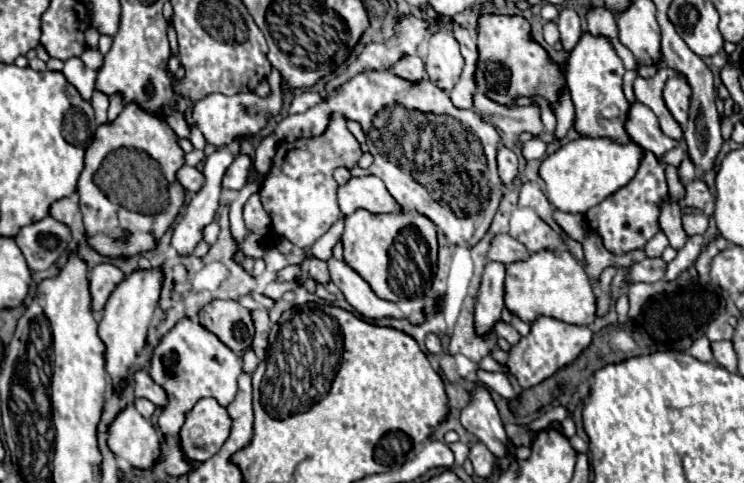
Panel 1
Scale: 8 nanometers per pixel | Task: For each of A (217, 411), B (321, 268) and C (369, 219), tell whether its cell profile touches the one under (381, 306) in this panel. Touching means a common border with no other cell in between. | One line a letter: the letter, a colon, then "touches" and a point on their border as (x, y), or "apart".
A: apart
B: touches (328, 271)
C: touches (368, 284)

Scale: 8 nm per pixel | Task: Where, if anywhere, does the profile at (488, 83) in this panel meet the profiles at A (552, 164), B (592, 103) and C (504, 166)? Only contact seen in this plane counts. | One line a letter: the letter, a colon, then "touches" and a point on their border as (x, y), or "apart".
A: apart
B: touches (565, 78)
C: apart

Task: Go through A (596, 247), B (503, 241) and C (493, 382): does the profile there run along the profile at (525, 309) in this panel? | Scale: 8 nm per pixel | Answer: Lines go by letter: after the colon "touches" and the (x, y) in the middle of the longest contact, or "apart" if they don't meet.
A: touches (586, 274)
B: touches (519, 261)
C: apart

